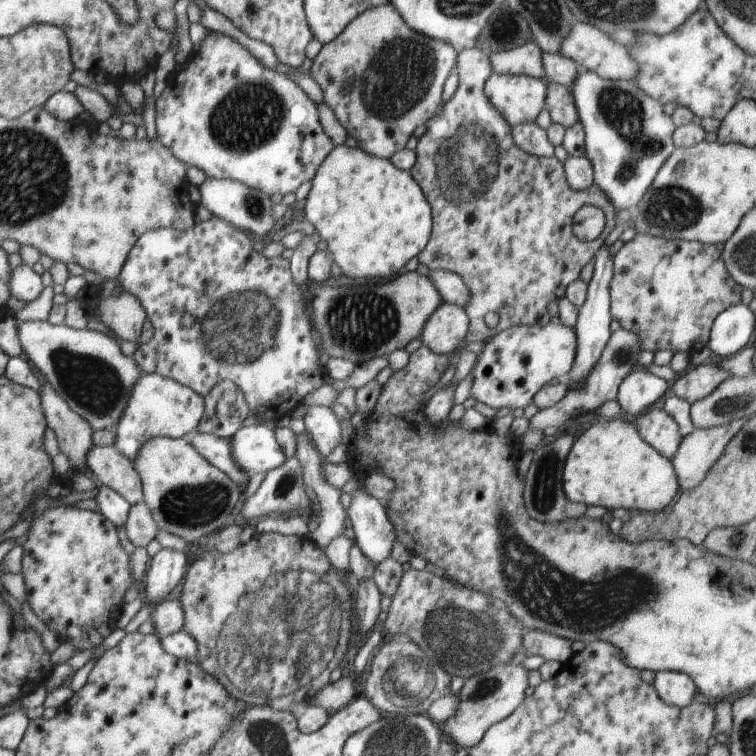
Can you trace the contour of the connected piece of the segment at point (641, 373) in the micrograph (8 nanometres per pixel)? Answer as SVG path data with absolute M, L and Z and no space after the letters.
M638 367L622 380L616 400L622 407L622 415L634 419L656 404L666 390L666 380L654 376L646 367Z

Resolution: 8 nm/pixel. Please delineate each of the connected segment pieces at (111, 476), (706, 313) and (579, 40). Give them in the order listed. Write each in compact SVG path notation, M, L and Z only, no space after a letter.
M92 446L86 458L88 468L94 472L99 484L104 484L124 497L128 504L143 501L140 475L129 458L114 446Z
M637 232L615 256L614 275L609 287L611 317L625 330L636 334L644 351L686 352L698 357L704 356L714 320L724 310L741 304L744 290L729 276L723 262L724 248L724 245L666 239Z
M576 22L571 34L562 44L560 54L571 59L580 70L594 72L602 79L634 81L639 78L639 64L631 58L626 46L614 42L608 35L591 25Z

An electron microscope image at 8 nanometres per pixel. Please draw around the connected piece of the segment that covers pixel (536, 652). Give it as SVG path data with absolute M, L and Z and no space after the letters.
M527 630L522 636L522 648L526 656L542 656L544 660L556 660L565 663L572 655L572 642L548 632Z

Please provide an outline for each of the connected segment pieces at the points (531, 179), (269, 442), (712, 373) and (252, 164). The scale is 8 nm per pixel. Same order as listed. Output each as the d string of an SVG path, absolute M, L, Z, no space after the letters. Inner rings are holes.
M466 48L462 52L458 52L457 62L455 64L456 74L458 74L458 86L454 96L444 102L440 114L434 115L426 124L427 131L419 139L418 147L415 150L416 162L414 166L410 168L409 173L413 176L413 179L421 186L425 197L430 203L433 216L433 230L430 240L426 245L426 248L418 254L418 260L420 264L427 266L429 270L448 270L459 274L466 283L466 286L470 289L469 305L464 306L468 318L470 318L470 324L468 328L468 334L466 334L466 342L482 341L484 338L490 338L511 326L527 325L527 326L547 326L551 323L550 314L548 314L548 304L550 302L560 300L565 297L568 286L580 278L582 270L595 258L598 250L605 244L606 239L610 233L614 230L617 224L615 209L610 205L610 202L606 199L606 196L595 186L588 188L584 191L574 191L570 189L567 184L565 176L565 167L557 160L556 157L538 157L524 153L518 146L514 146L514 140L512 140L512 134L510 134L510 128L512 128L509 122L506 122L502 118L502 114L490 104L490 99L485 93L485 84L488 77L493 73L492 64L490 64L489 53L482 52L478 48ZM584 206L596 206L600 208L605 215L604 230L598 238L592 241L579 240L573 232L572 222L574 216L578 210L581 210ZM486 314L498 314L498 324L494 328L488 327L486 324Z
M244 426L232 434L230 440L233 443L234 462L250 476L278 468L290 457L278 444L272 426Z
M695 364L686 369L684 376L680 376L672 391L676 397L682 398L692 404L698 400L707 398L718 386L722 385L724 380L727 380L733 375L726 370L723 370L716 364Z
M211 31L213 32L213 35L206 37L206 40L199 45L199 51L193 52L186 62L178 64L176 67L176 71L178 72L176 72L174 84L170 87L166 87L160 98L156 100L157 139L160 142L165 143L165 145L169 147L169 149L173 151L188 168L196 166L196 168L204 170L207 178L230 178L231 181L246 184L250 190L260 190L269 197L276 193L285 196L286 194L296 192L304 182L310 182L310 180L314 178L322 161L335 147L320 124L317 106L296 82L292 82L284 73L278 73L265 67L250 50L246 50L246 47L236 41L236 38L230 38L230 36L222 34L222 32Z

